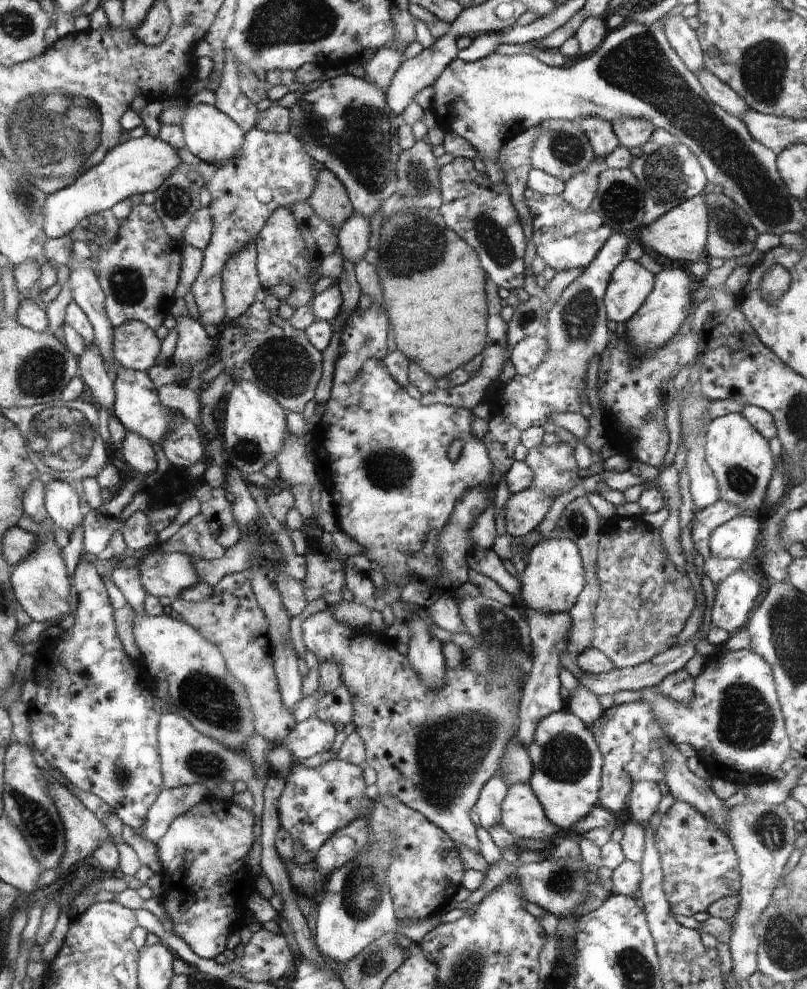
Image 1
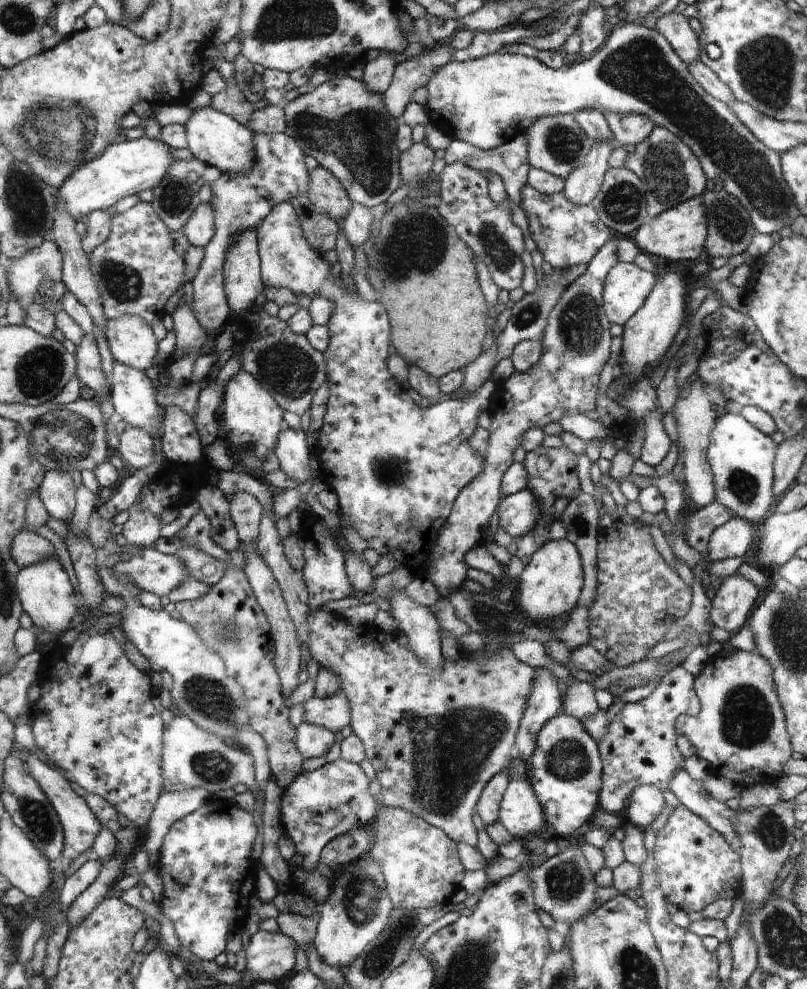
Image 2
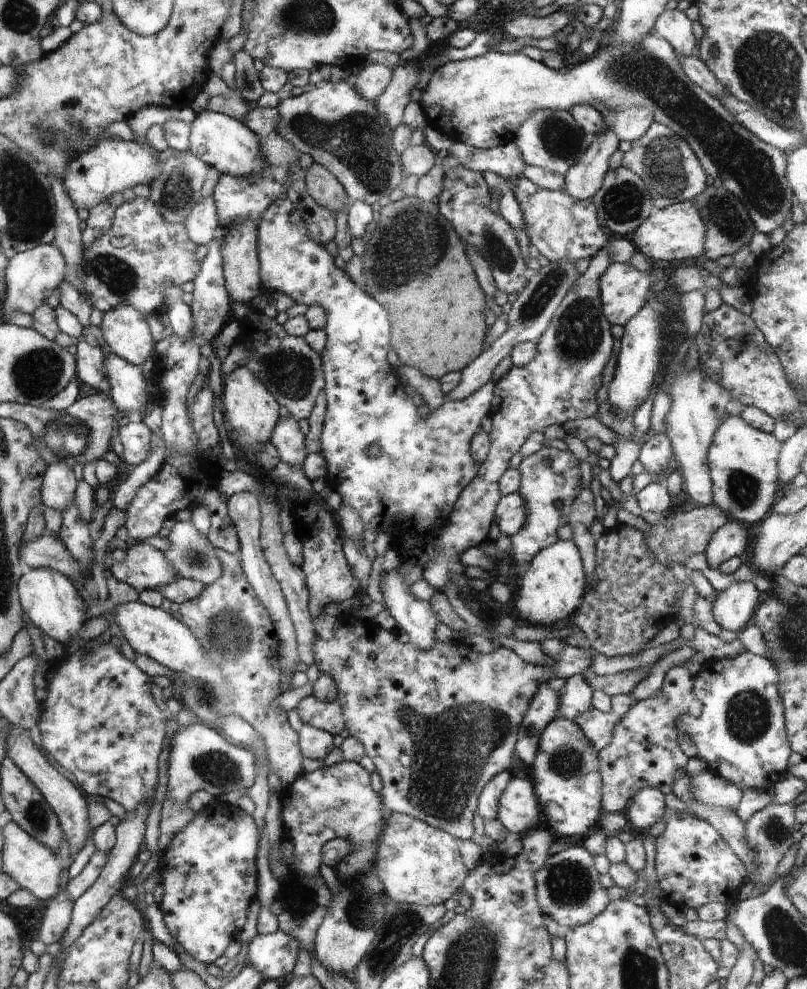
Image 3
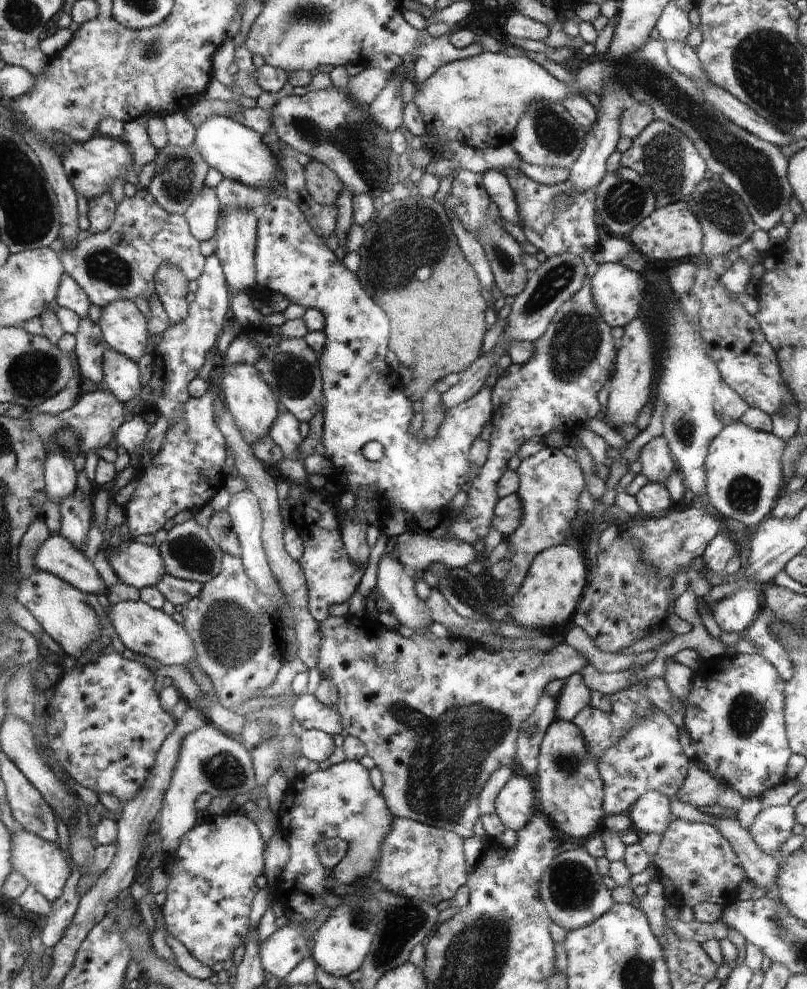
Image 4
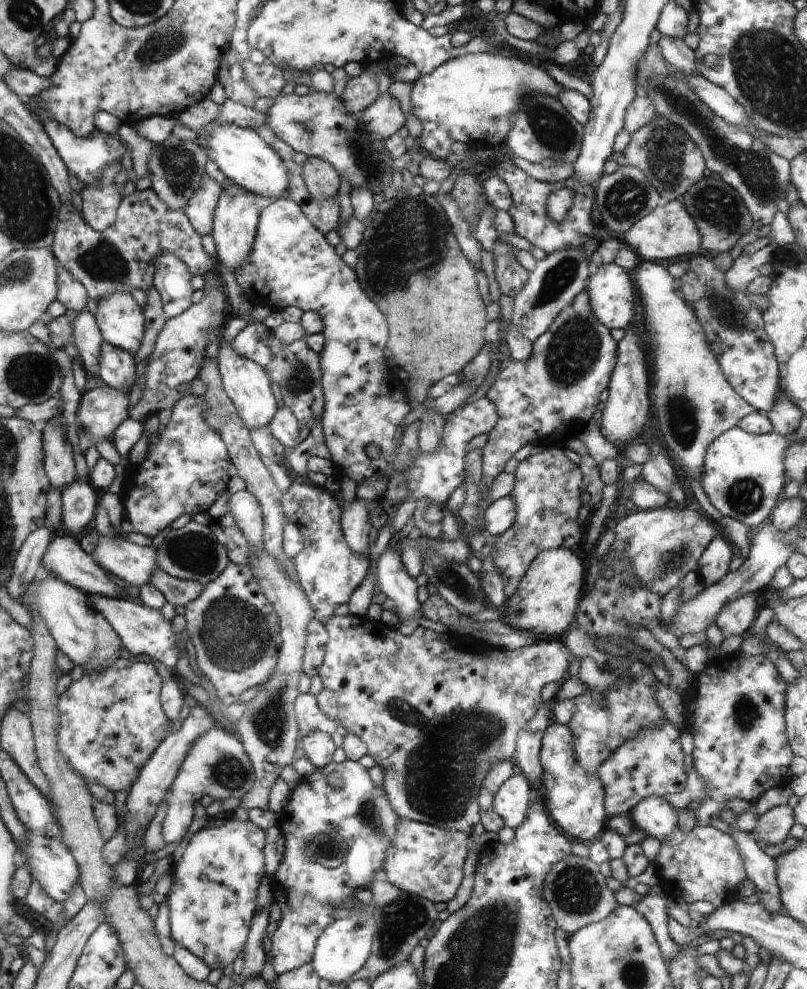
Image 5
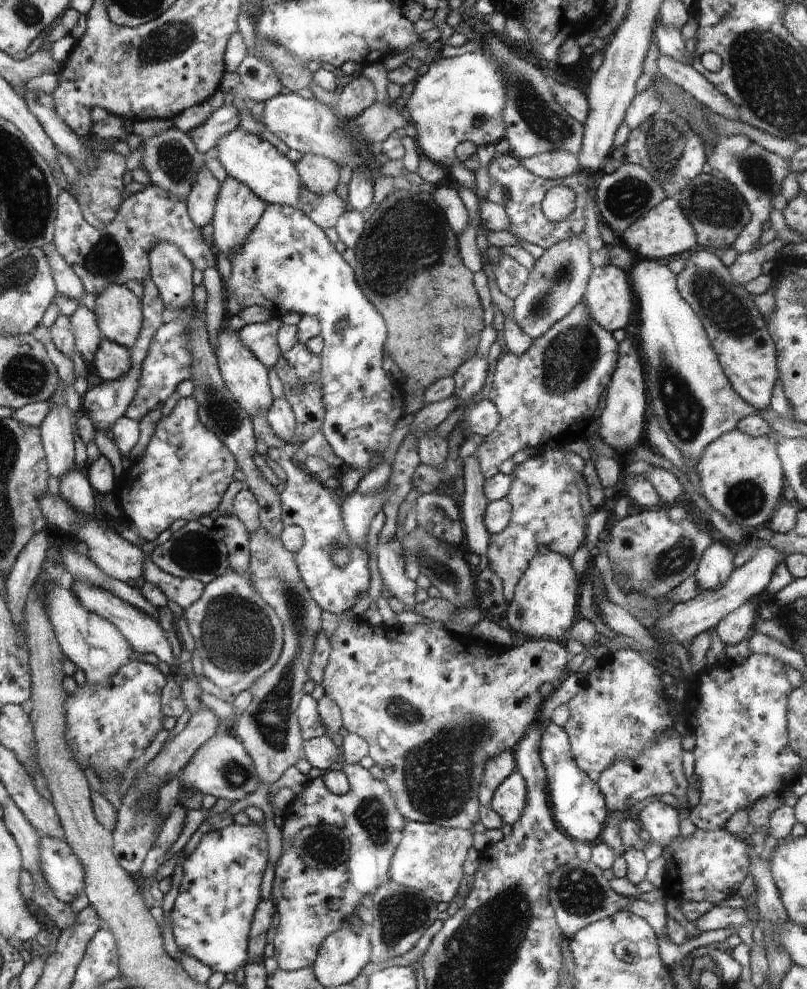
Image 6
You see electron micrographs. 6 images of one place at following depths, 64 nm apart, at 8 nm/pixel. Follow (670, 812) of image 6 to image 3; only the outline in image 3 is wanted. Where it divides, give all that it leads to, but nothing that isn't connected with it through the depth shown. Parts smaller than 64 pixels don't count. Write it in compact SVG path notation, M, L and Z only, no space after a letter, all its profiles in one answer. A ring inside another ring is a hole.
M644 787L634 795L626 810L628 823L635 831L645 834L669 812L664 802L664 793L654 787Z

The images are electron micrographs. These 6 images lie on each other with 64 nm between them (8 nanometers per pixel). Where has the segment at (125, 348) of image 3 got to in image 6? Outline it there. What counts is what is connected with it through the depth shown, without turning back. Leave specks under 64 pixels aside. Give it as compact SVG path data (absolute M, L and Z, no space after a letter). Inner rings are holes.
M108 284L95 295L94 309L102 336L130 349L144 326L141 301L126 285Z

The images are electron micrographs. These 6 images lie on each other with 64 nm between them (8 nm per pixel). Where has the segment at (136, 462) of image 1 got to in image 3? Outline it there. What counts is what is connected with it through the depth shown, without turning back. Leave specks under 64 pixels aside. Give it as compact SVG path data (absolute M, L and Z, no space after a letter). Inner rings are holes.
M134 419L127 420L125 425L119 427L120 442L124 447L124 456L123 460L132 466L140 464L148 454L149 442L152 438L152 431L148 429L148 426L144 423L143 420Z

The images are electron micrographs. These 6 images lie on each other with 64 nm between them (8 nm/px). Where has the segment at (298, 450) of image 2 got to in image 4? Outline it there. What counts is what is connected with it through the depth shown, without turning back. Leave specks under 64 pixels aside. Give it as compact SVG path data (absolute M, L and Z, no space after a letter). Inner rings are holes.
M286 411L276 417L269 430L268 435L280 446L286 459L291 459L295 455L298 445L302 442L298 426L300 423L295 416L290 411Z

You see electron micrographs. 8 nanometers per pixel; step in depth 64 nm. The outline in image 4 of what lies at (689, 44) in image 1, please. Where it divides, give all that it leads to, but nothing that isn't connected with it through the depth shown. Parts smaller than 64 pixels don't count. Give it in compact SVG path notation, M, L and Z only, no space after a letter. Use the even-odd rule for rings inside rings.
M670 1L658 17L656 28L664 41L685 42L692 28L688 14Z

